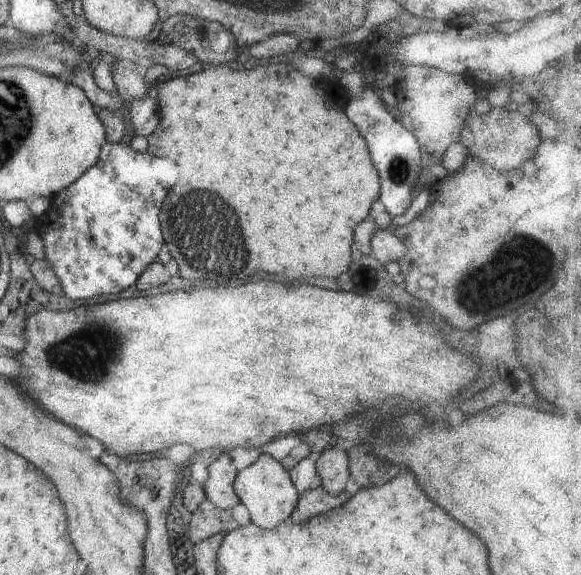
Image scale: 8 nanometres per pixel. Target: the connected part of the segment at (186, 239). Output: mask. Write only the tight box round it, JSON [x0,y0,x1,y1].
[146,64,380,282]

